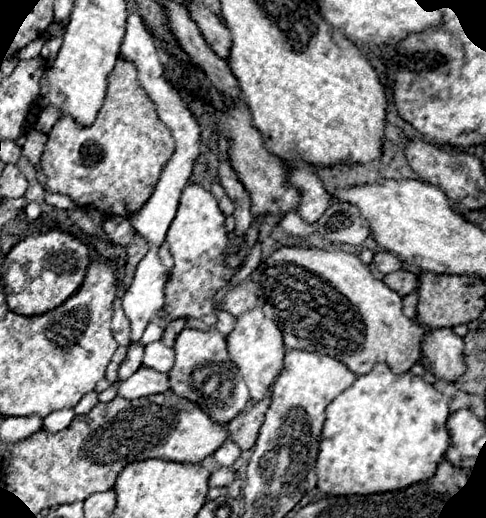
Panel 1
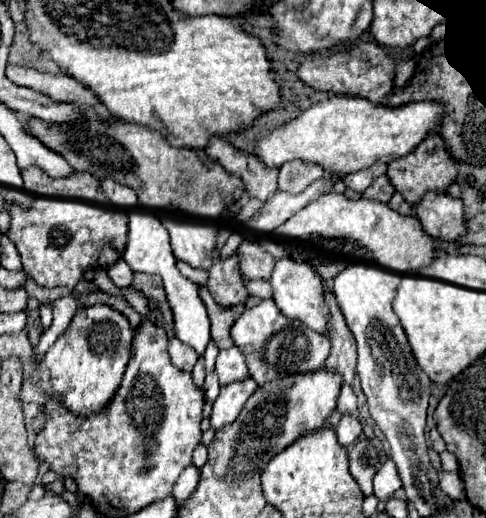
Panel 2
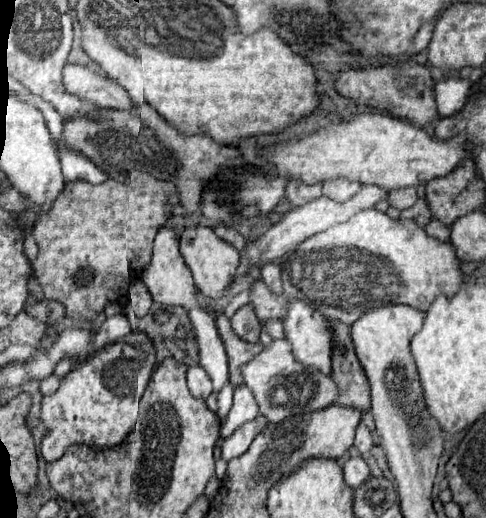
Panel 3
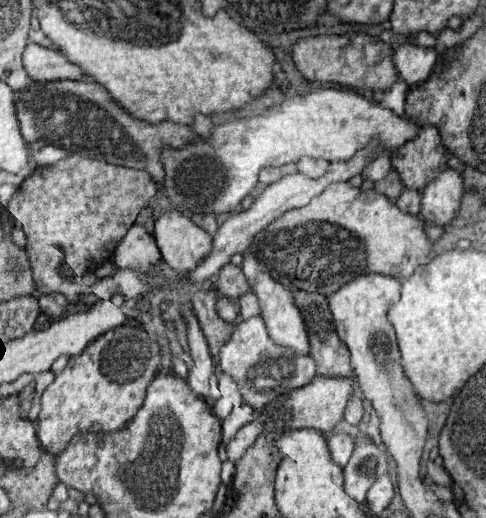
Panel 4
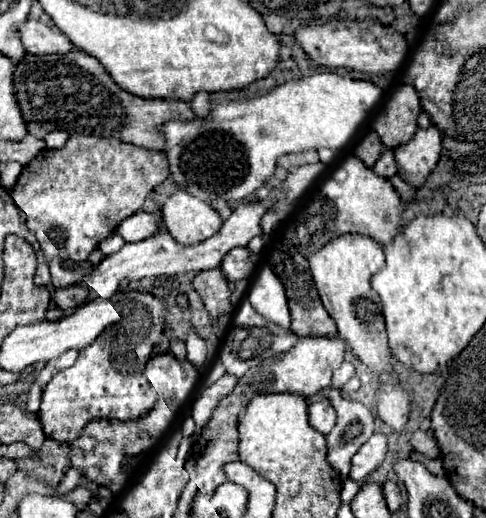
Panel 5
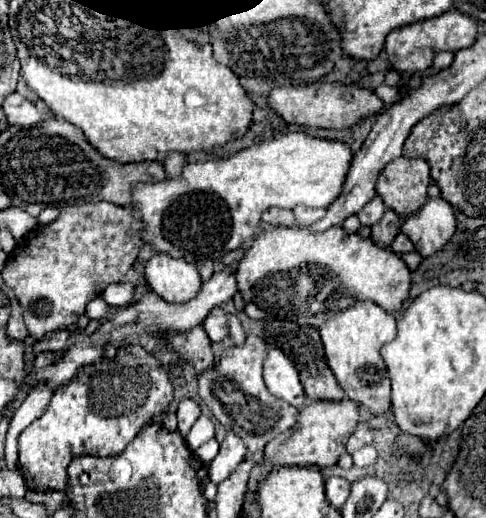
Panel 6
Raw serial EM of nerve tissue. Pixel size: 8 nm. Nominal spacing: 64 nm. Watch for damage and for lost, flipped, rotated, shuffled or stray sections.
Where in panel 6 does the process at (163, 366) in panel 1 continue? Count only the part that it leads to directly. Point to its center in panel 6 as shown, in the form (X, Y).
(234, 449)

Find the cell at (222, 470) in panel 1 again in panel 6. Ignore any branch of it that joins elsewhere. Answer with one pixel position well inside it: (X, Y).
(337, 490)

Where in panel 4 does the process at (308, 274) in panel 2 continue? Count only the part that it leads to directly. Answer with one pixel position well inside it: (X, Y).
(285, 325)

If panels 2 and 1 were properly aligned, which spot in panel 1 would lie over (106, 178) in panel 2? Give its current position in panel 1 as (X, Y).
(185, 113)

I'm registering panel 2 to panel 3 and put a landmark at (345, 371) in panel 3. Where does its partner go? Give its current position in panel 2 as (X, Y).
(328, 324)

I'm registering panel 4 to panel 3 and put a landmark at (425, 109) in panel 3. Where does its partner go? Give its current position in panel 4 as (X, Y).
(391, 81)

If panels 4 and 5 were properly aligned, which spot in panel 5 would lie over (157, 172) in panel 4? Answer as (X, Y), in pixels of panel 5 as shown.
(167, 154)

